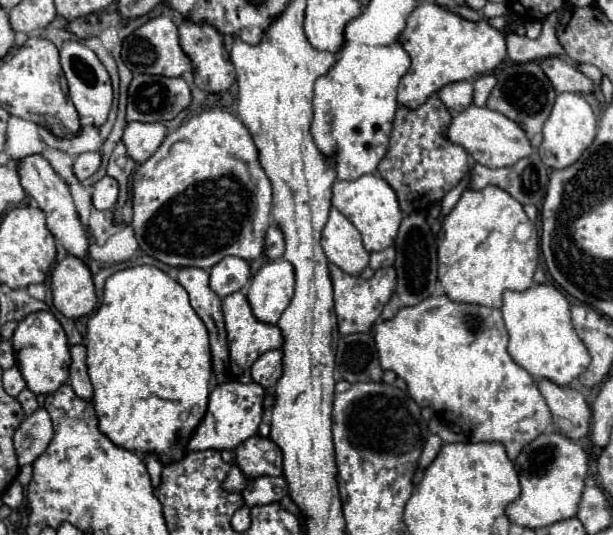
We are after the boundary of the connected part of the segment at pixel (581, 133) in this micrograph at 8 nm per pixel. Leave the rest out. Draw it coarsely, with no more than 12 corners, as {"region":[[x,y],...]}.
{"region":[[560,93],[538,147],[550,169],[590,147],[596,117],[578,93]]}

